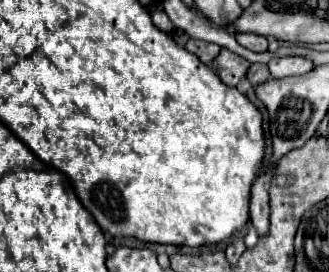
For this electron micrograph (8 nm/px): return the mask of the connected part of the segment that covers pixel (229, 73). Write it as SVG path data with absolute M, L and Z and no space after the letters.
M222 49L220 55L212 61L212 69L216 71L216 75L230 87L236 87L238 81L246 77L248 67L250 67L250 63L246 59L242 59L240 55L236 55L228 49Z

